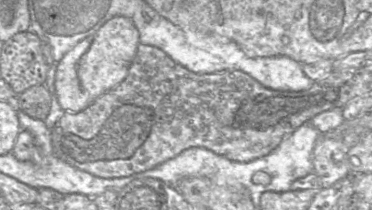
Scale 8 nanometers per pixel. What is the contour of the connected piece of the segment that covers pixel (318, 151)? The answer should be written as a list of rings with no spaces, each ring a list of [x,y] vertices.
[[[321,134],[316,141],[312,155],[313,172],[319,178],[321,189],[331,187],[351,174],[342,138]]]

